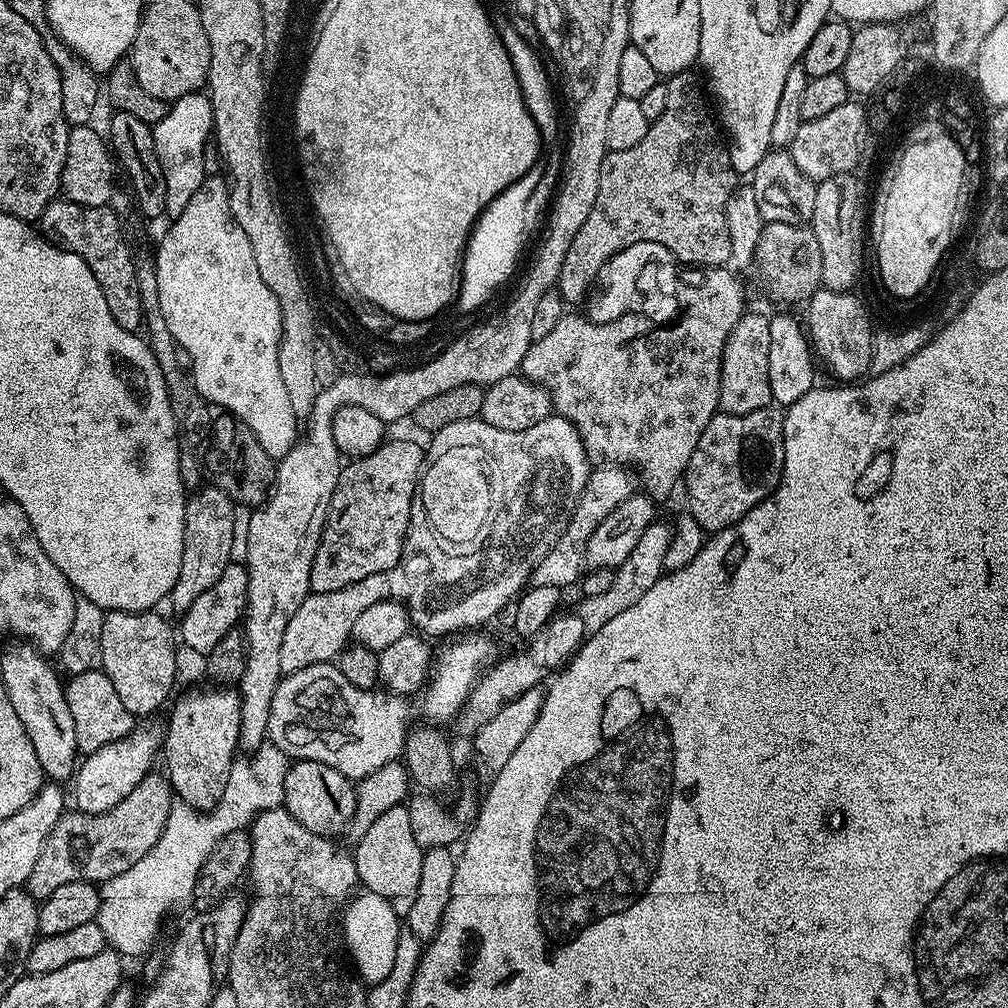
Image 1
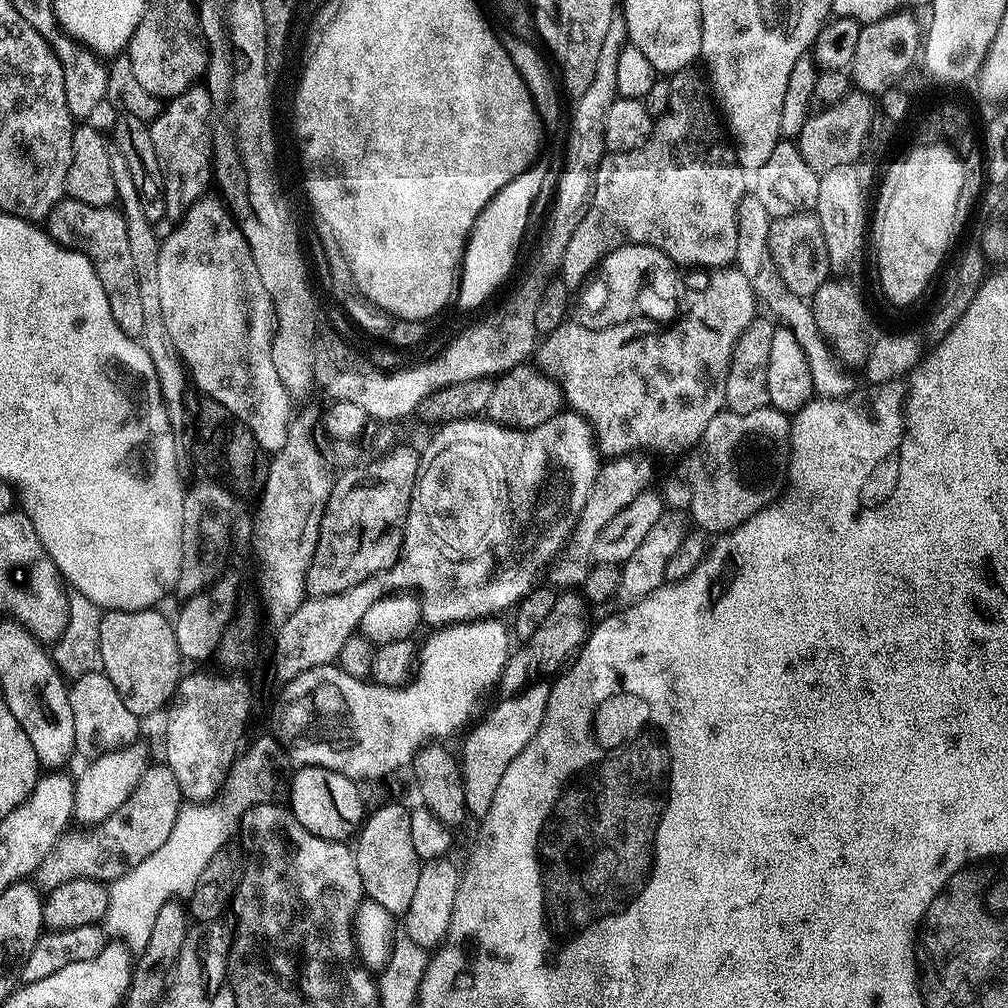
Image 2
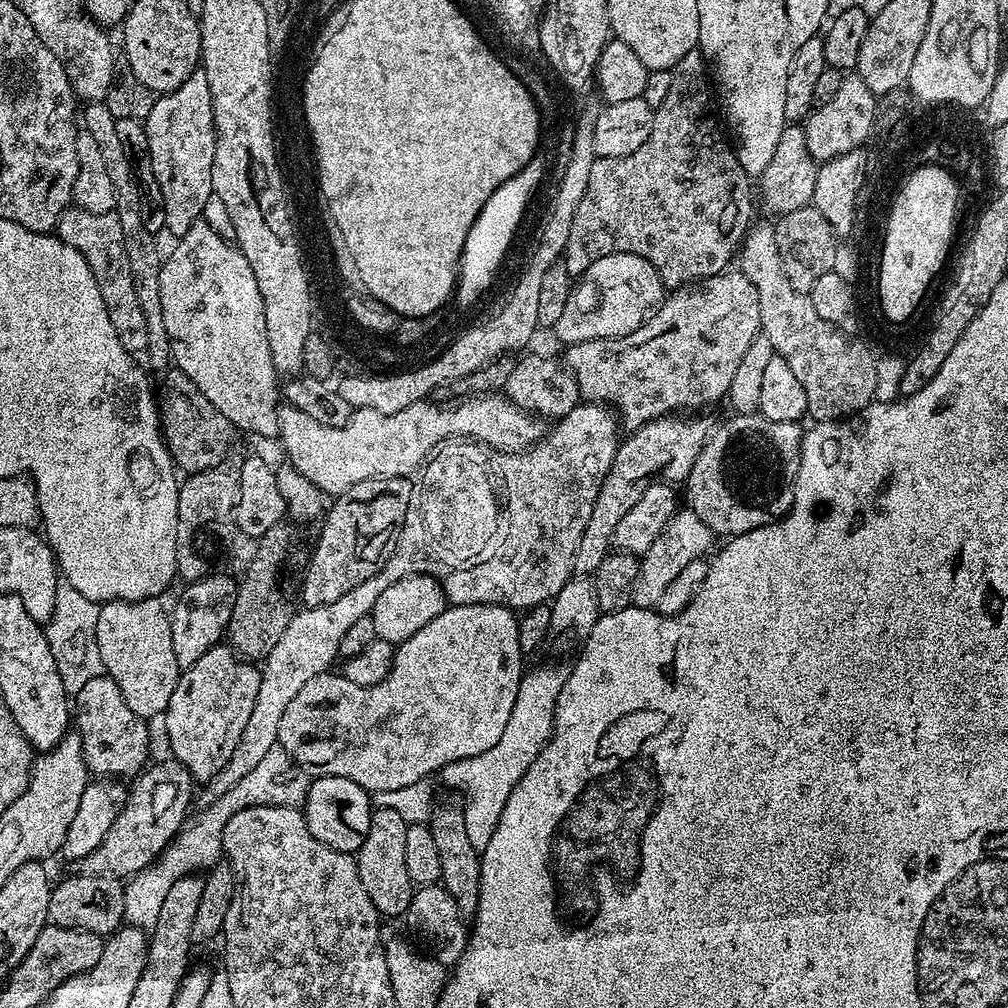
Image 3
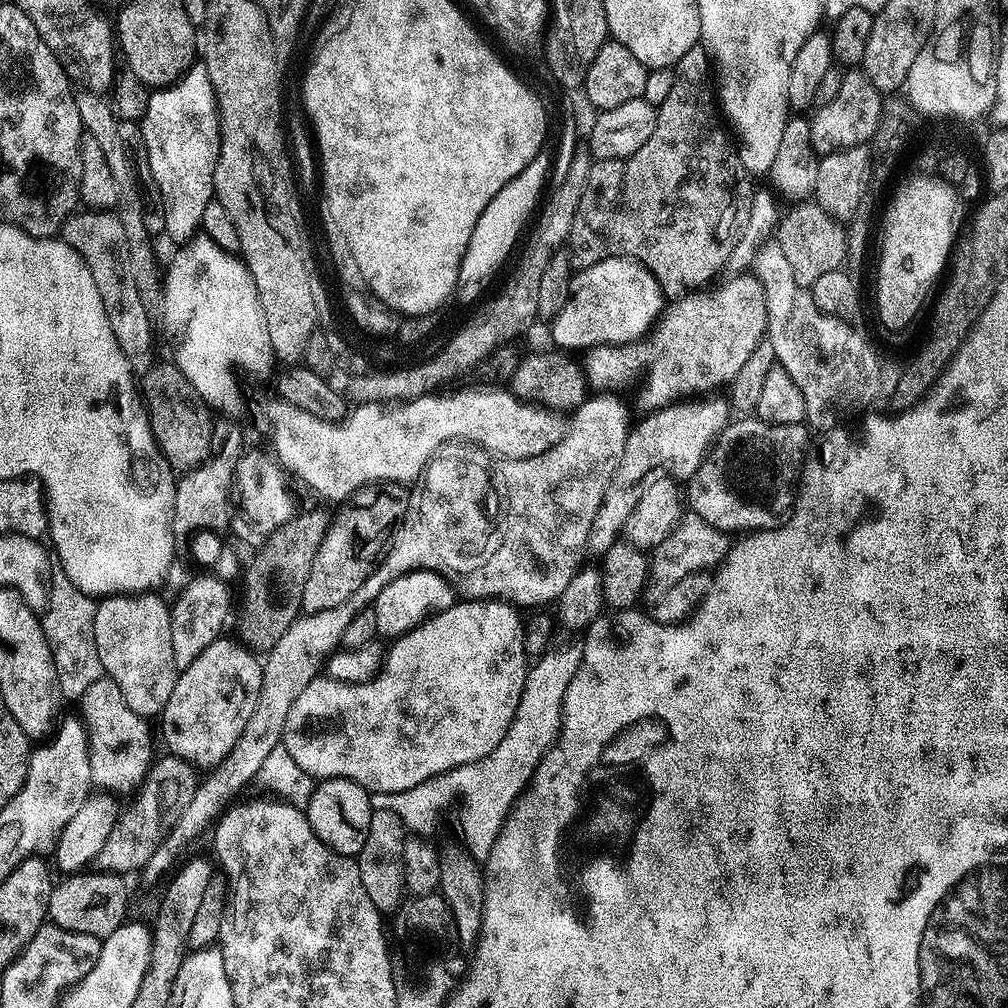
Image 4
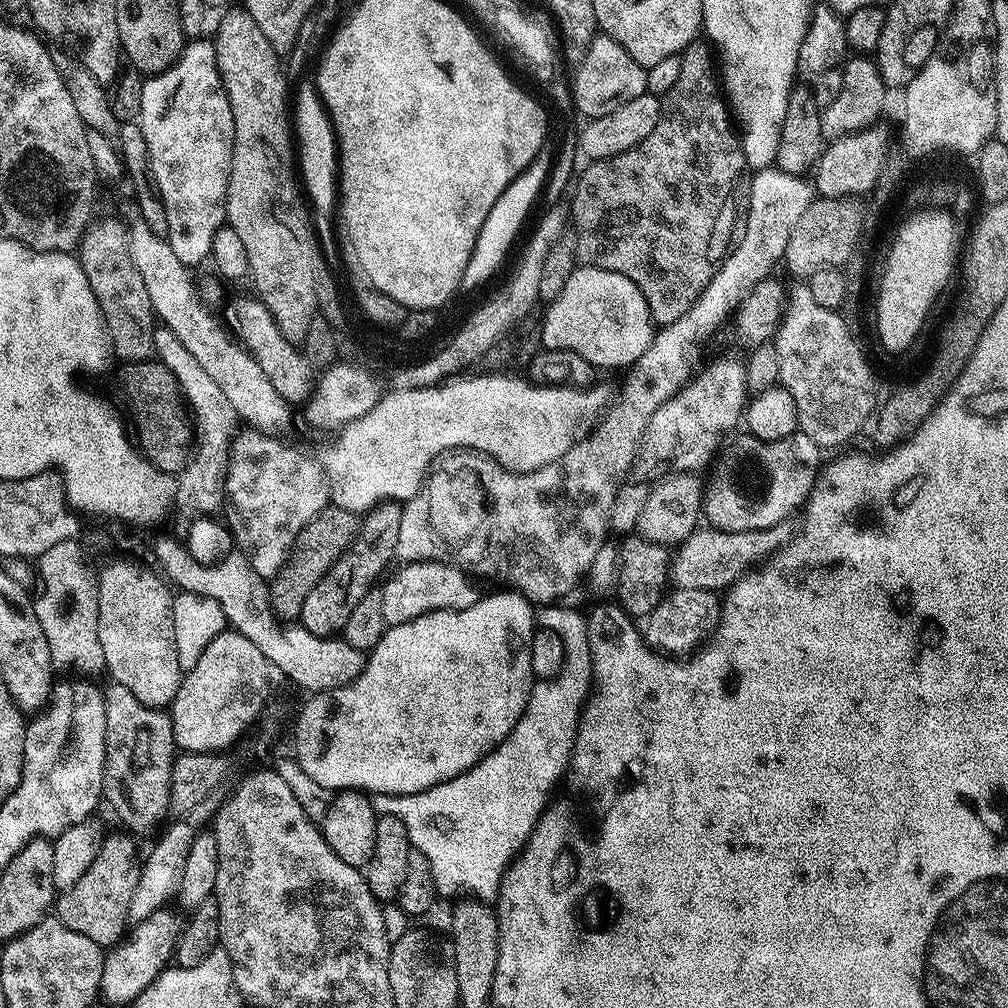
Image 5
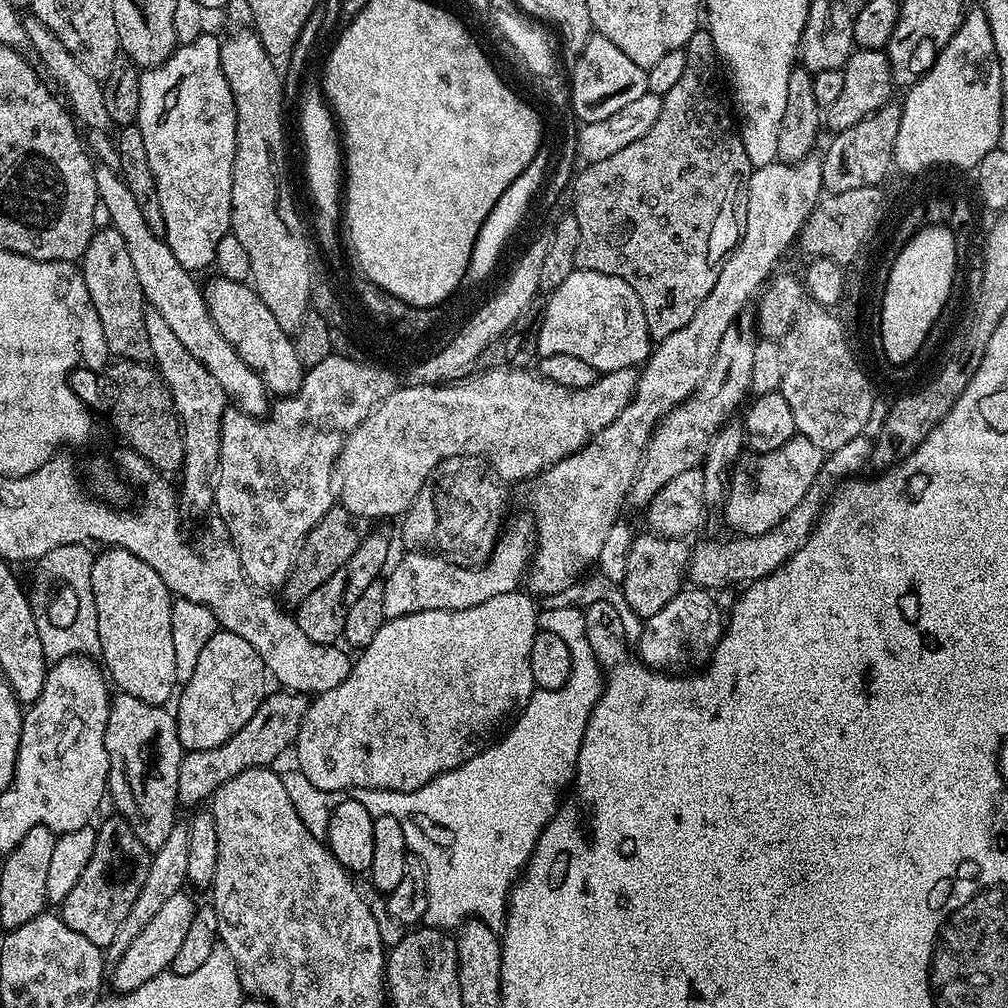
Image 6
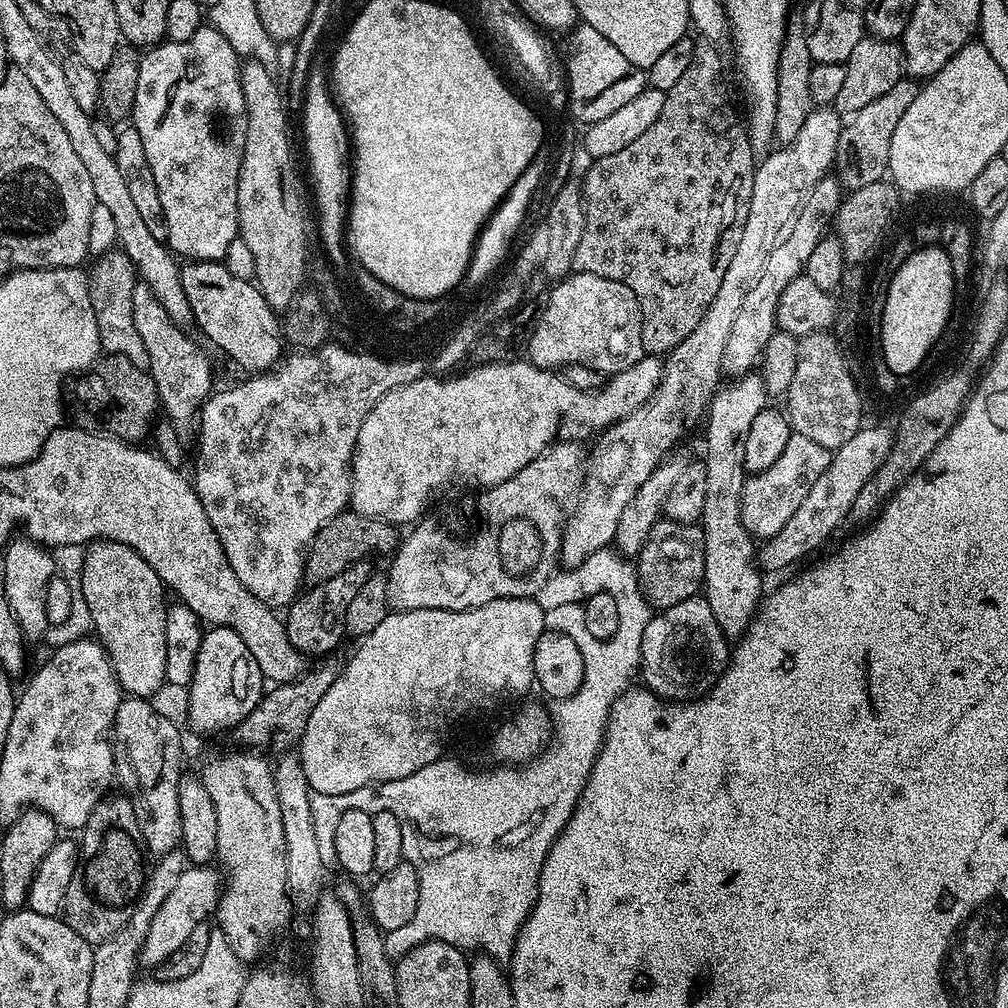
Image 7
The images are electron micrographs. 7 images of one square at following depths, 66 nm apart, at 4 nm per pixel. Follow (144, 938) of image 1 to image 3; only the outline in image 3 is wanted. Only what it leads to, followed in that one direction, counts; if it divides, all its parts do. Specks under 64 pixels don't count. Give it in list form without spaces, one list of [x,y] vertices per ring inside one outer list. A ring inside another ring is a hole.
[[[279,742],[276,743],[263,755],[258,766],[254,766],[254,770],[250,770],[250,774],[246,774],[246,778],[234,782],[234,786],[230,786],[230,790],[226,790],[226,794],[222,794],[222,798],[207,805],[203,809],[204,813],[193,824],[191,821],[177,835],[152,867],[144,869],[143,872],[131,877],[124,884],[124,920],[133,928],[151,930],[154,922],[158,922],[158,909],[161,908],[166,894],[170,891],[170,886],[174,886],[174,882],[178,882],[178,878],[207,870],[221,859],[226,822],[230,822],[230,818],[234,818],[234,814],[238,814],[238,810],[267,804],[303,809],[309,783],[309,773],[296,764],[294,758],[290,758],[288,751]]]

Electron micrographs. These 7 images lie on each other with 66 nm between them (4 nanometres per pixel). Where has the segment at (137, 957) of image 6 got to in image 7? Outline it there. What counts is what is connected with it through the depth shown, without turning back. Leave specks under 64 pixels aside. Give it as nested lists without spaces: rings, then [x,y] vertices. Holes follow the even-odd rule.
[[[185,867],[182,878],[178,878],[174,890],[166,897],[166,902],[162,902],[161,909],[154,916],[154,922],[150,924],[146,942],[142,942],[140,964],[156,970],[162,962],[166,962],[166,958],[170,958],[170,954],[174,954],[174,950],[182,950],[182,946],[186,946],[186,938],[190,938],[190,934],[194,934],[194,930],[198,930],[198,926],[215,913],[220,905],[221,891],[222,876],[215,867]]]

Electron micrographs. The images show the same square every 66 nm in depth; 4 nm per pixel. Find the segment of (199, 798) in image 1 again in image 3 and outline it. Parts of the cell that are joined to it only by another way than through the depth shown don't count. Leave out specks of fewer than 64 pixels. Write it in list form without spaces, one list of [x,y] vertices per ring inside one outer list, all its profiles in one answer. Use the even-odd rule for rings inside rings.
[[[221,642],[215,648],[206,650],[192,668],[185,668],[178,678],[178,686],[174,686],[174,694],[170,694],[168,708],[162,713],[164,732],[168,735],[168,748],[171,755],[192,775],[193,781],[207,782],[230,762],[230,754],[234,754],[234,746],[238,746],[238,738],[242,738],[242,730],[254,710],[254,698],[258,698],[260,685],[260,668],[236,655],[227,643]]]

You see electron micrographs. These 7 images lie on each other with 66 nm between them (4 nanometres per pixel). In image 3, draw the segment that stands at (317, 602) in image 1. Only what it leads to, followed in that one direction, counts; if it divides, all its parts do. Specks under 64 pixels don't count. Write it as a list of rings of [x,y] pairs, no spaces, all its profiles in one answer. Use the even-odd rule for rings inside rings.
[[[391,556],[383,566],[375,572],[362,586],[354,586],[347,594],[342,594],[335,602],[326,602],[322,606],[313,608],[301,607],[293,615],[290,626],[282,633],[282,639],[274,645],[274,650],[262,661],[260,668],[260,685],[258,686],[258,698],[254,698],[254,710],[250,713],[250,719],[246,722],[246,727],[242,730],[242,738],[238,738],[238,746],[234,746],[234,754],[230,754],[230,762],[218,770],[218,774],[203,785],[204,793],[199,793],[198,800],[201,805],[207,806],[214,803],[234,782],[239,782],[258,766],[263,755],[271,750],[278,743],[278,726],[282,722],[282,714],[286,714],[286,706],[290,706],[291,700],[310,682],[310,678],[320,676],[329,671],[332,663],[340,656],[342,638],[346,635],[346,630],[350,630],[353,622],[358,622],[358,618],[371,616],[374,602],[378,602],[378,594],[386,590],[386,586],[394,586],[394,582],[400,580],[400,574],[408,562],[404,558]]]

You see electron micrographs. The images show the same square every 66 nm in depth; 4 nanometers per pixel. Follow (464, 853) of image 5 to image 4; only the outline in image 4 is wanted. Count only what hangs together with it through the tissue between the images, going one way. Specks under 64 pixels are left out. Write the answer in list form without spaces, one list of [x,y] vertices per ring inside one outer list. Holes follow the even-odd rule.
[[[558,646],[551,654],[542,656],[535,663],[534,670],[528,673],[528,687],[522,690],[518,714],[514,714],[514,722],[510,722],[506,738],[502,738],[502,742],[498,742],[498,746],[490,750],[490,754],[486,754],[486,758],[470,762],[466,766],[458,766],[445,772],[443,776],[436,776],[410,790],[375,793],[375,807],[398,814],[404,820],[405,829],[409,833],[428,834],[424,832],[435,830],[436,819],[447,806],[448,800],[457,800],[460,803],[460,820],[464,823],[460,828],[461,834],[468,836],[471,832],[488,832],[489,836],[481,844],[476,840],[470,841],[469,850],[476,852],[481,848],[482,853],[490,853],[493,841],[499,838],[517,806],[517,801],[524,796],[525,786],[532,783],[537,768],[560,738],[566,688],[578,674],[581,658],[582,647]]]

